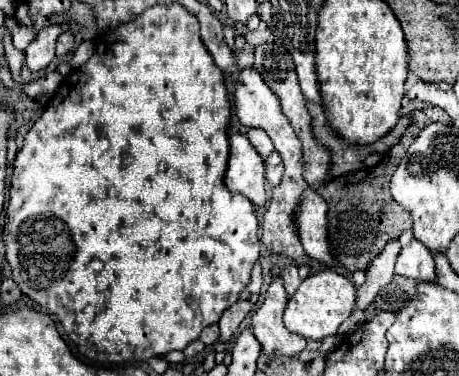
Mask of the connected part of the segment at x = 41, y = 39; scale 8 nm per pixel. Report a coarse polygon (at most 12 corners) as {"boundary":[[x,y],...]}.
{"boundary":[[50,24],[24,50],[30,70],[44,70],[54,58],[54,44],[64,32]]}

